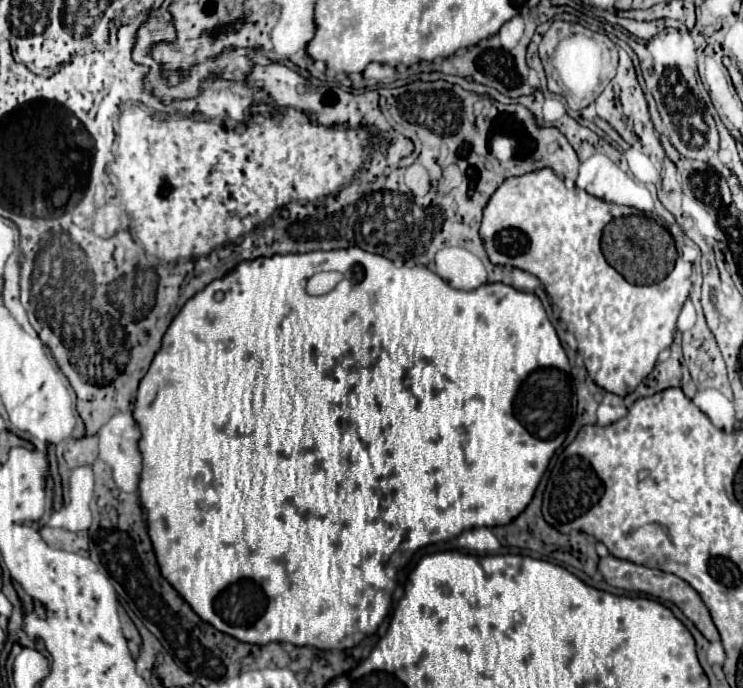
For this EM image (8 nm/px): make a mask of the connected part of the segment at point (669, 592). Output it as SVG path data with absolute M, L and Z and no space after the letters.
M613 555L605 557L599 561L599 573L603 575L603 579L611 585L611 587L617 587L617 589L625 589L625 591L637 591L637 593L647 593L647 595L653 595L653 597L659 597L659 599L665 599L665 601L671 601L675 603L683 615L695 623L695 627L703 633L703 637L707 641L719 641L719 631L717 627L713 625L711 617L709 617L709 611L705 607L705 603L701 601L699 593L687 585L683 579L675 577L675 575L669 575L669 573L663 573L659 569L649 569L649 567L643 567L643 565L635 565L631 561L623 561L623 559L617 559Z

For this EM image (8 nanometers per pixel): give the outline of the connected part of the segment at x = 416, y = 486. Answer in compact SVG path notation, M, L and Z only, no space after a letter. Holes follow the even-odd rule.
M335 249L335 251L311 251L311 253L287 253L287 255L273 255L273 257L257 257L253 261L241 261L231 275L225 279L215 279L211 281L205 289L201 289L195 297L191 297L179 315L171 321L163 345L159 353L153 357L153 363L149 371L145 373L143 381L139 383L137 399L133 405L133 419L137 421L141 429L141 439L139 439L139 451L143 457L143 471L139 479L139 497L141 505L147 511L147 531L155 549L155 557L161 569L161 575L173 585L173 589L189 603L189 607L207 623L211 623L217 631L227 633L243 643L293 643L293 645L313 645L317 649L326 651L331 649L347 650L355 645L359 645L371 633L377 631L381 621L385 619L391 605L391 593L396 587L397 571L407 563L409 557L403 557L407 553L415 553L419 547L447 541L451 537L457 537L459 533L475 527L497 527L497 525L507 525L511 523L531 501L547 465L549 459L553 457L555 449L563 445L567 431L575 419L575 407L577 401L573 397L573 385L571 385L571 369L567 355L557 339L557 333L547 319L547 313L539 301L537 295L533 293L523 293L517 291L505 283L487 283L481 285L475 291L461 291L453 289L443 281L437 273L433 273L427 267L395 267L389 259L367 253L363 249ZM321 271L337 271L347 275L341 279L341 283L335 285L333 291L325 295L309 295L307 293L307 281ZM223 291L225 297L221 301L215 299L215 293Z

